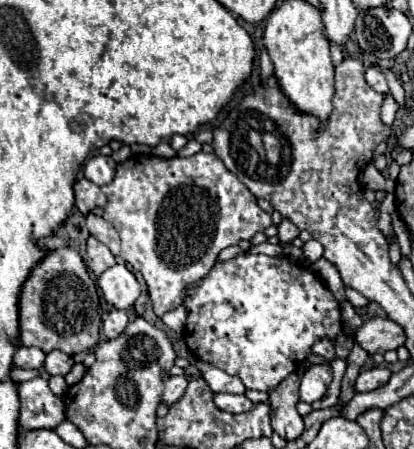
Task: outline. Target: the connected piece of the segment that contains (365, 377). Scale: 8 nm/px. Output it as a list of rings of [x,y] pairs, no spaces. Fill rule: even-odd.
[[[374,367],[370,371],[362,371],[358,375],[358,379],[356,379],[356,391],[374,391],[380,385],[386,385],[390,375],[392,375],[392,371],[386,369],[386,367],[384,367],[384,371],[382,371],[382,367]],[[382,377],[384,377],[384,381],[382,381]]]

